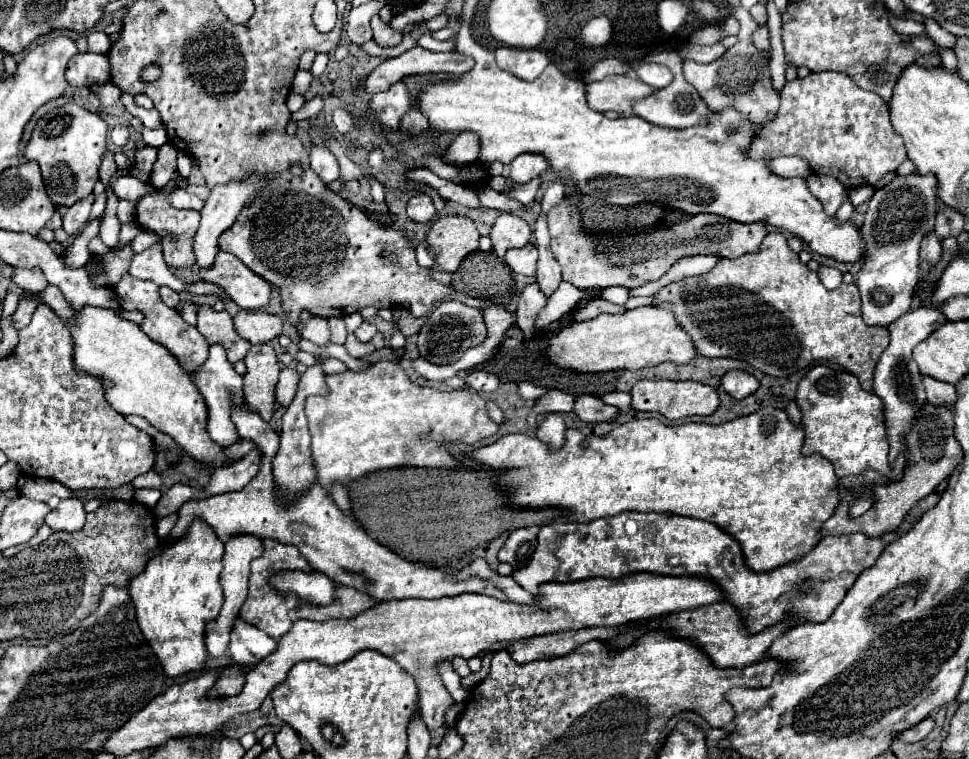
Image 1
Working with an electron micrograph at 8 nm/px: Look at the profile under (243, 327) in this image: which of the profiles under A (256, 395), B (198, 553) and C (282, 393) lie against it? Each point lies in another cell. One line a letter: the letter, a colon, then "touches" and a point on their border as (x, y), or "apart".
A: touches (262, 343)
B: apart
C: apart

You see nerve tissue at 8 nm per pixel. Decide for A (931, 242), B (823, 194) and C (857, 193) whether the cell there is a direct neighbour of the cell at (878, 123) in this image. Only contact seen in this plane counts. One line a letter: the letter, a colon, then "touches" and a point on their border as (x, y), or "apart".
A: apart
B: touches (832, 176)
C: touches (861, 186)

